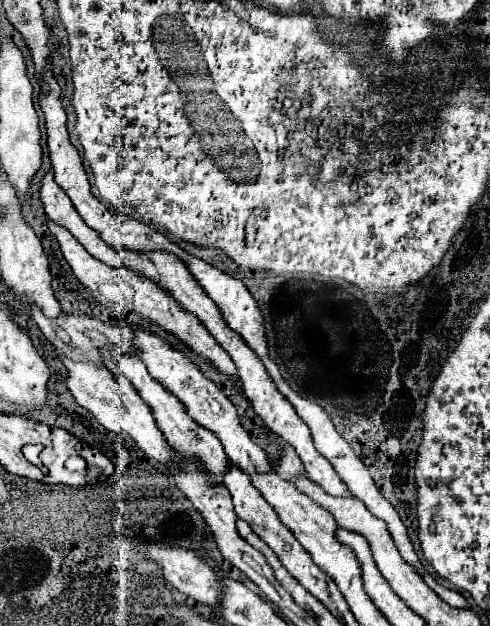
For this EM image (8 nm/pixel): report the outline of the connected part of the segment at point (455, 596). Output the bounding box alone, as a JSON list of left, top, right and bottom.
[424,576,470,608]

